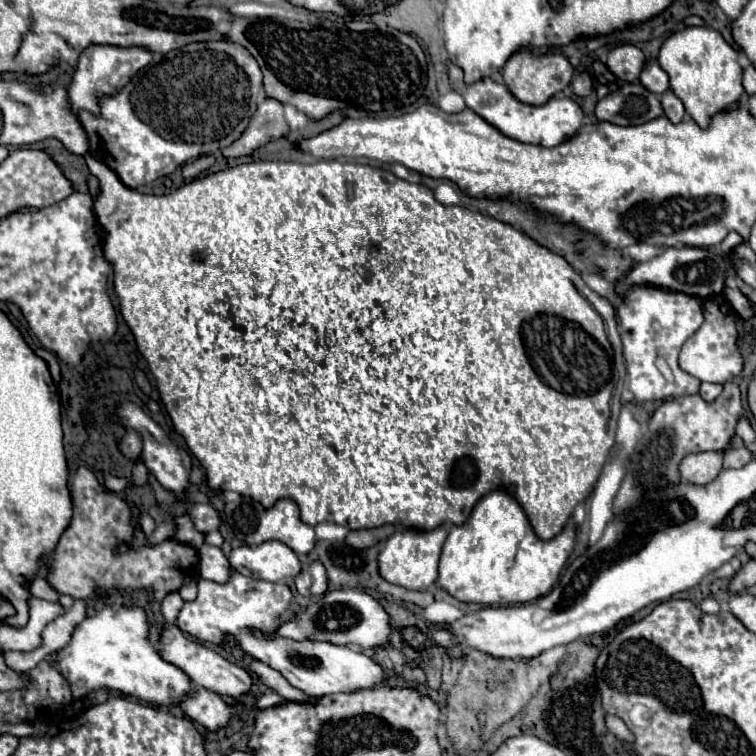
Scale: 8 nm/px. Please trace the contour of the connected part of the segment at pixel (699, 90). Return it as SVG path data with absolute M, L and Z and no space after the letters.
M695 26L671 34L661 46L659 66L669 74L671 90L683 100L687 114L701 128L707 128L719 110L735 104L743 94L743 68L739 66L739 52L729 46L717 30Z

